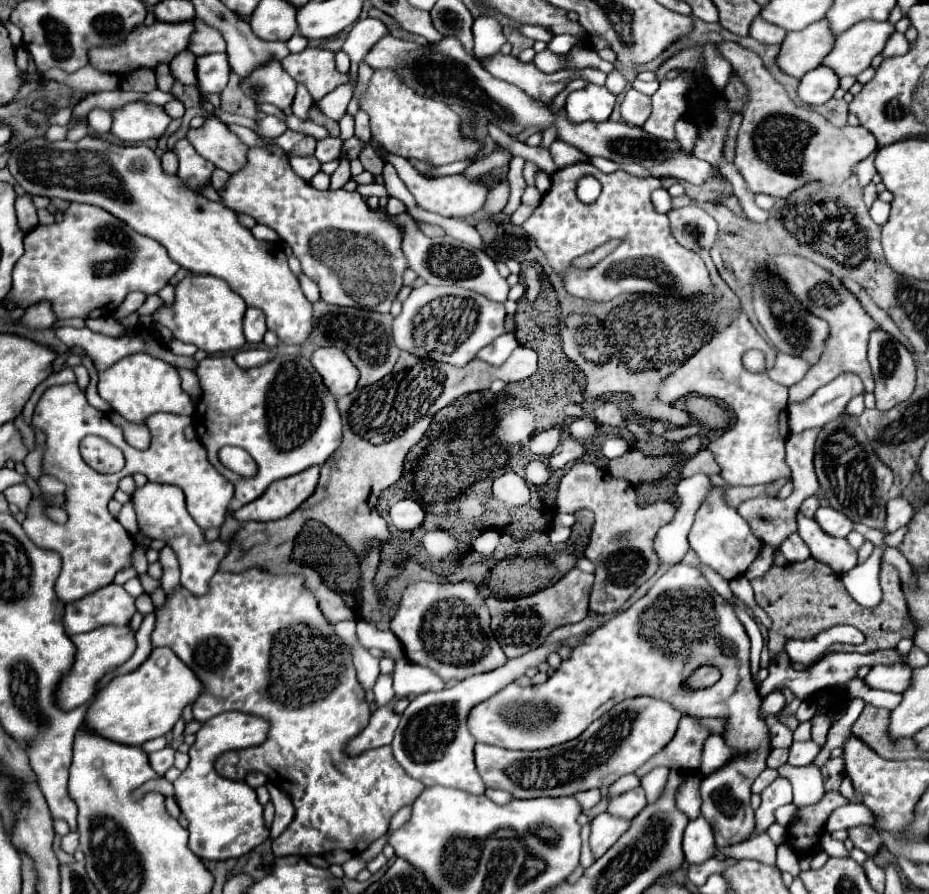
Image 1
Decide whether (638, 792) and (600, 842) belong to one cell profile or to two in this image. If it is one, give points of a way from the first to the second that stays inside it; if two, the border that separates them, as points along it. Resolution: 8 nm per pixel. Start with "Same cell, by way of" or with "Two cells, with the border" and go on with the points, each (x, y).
Two cells, with the border (607, 812), (610, 812), (612, 815), (615, 815), (616, 817), (621, 817), (622, 819), (631, 819)

